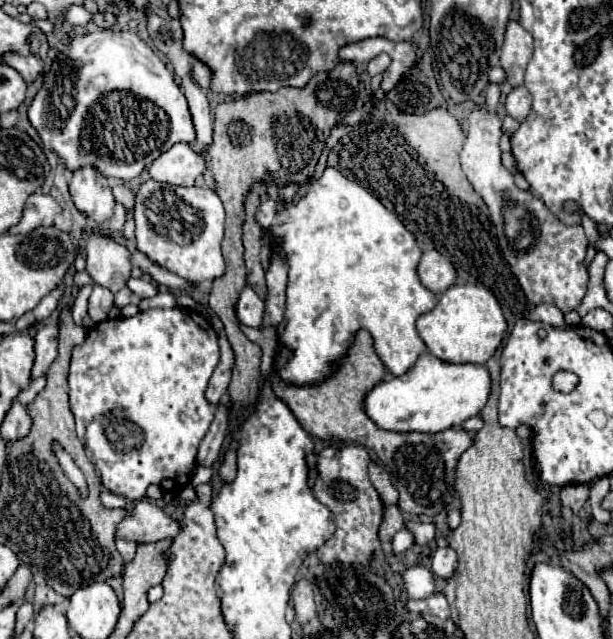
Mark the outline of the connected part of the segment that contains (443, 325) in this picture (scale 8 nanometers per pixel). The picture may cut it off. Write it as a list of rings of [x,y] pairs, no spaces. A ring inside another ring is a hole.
[[[453,285],[441,297],[435,309],[417,319],[417,331],[427,345],[427,351],[449,363],[479,363],[485,365],[501,345],[507,321],[495,295],[483,285]]]

